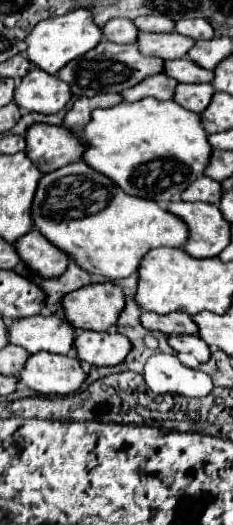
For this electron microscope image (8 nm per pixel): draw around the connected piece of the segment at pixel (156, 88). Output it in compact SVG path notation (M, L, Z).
M164 73L150 75L150 77L142 79L138 85L134 85L134 89L122 91L122 99L126 103L138 101L138 99L144 99L144 97L154 97L154 99L166 101L166 99L170 99L174 95L174 87L176 85L178 85L178 81L166 77Z

